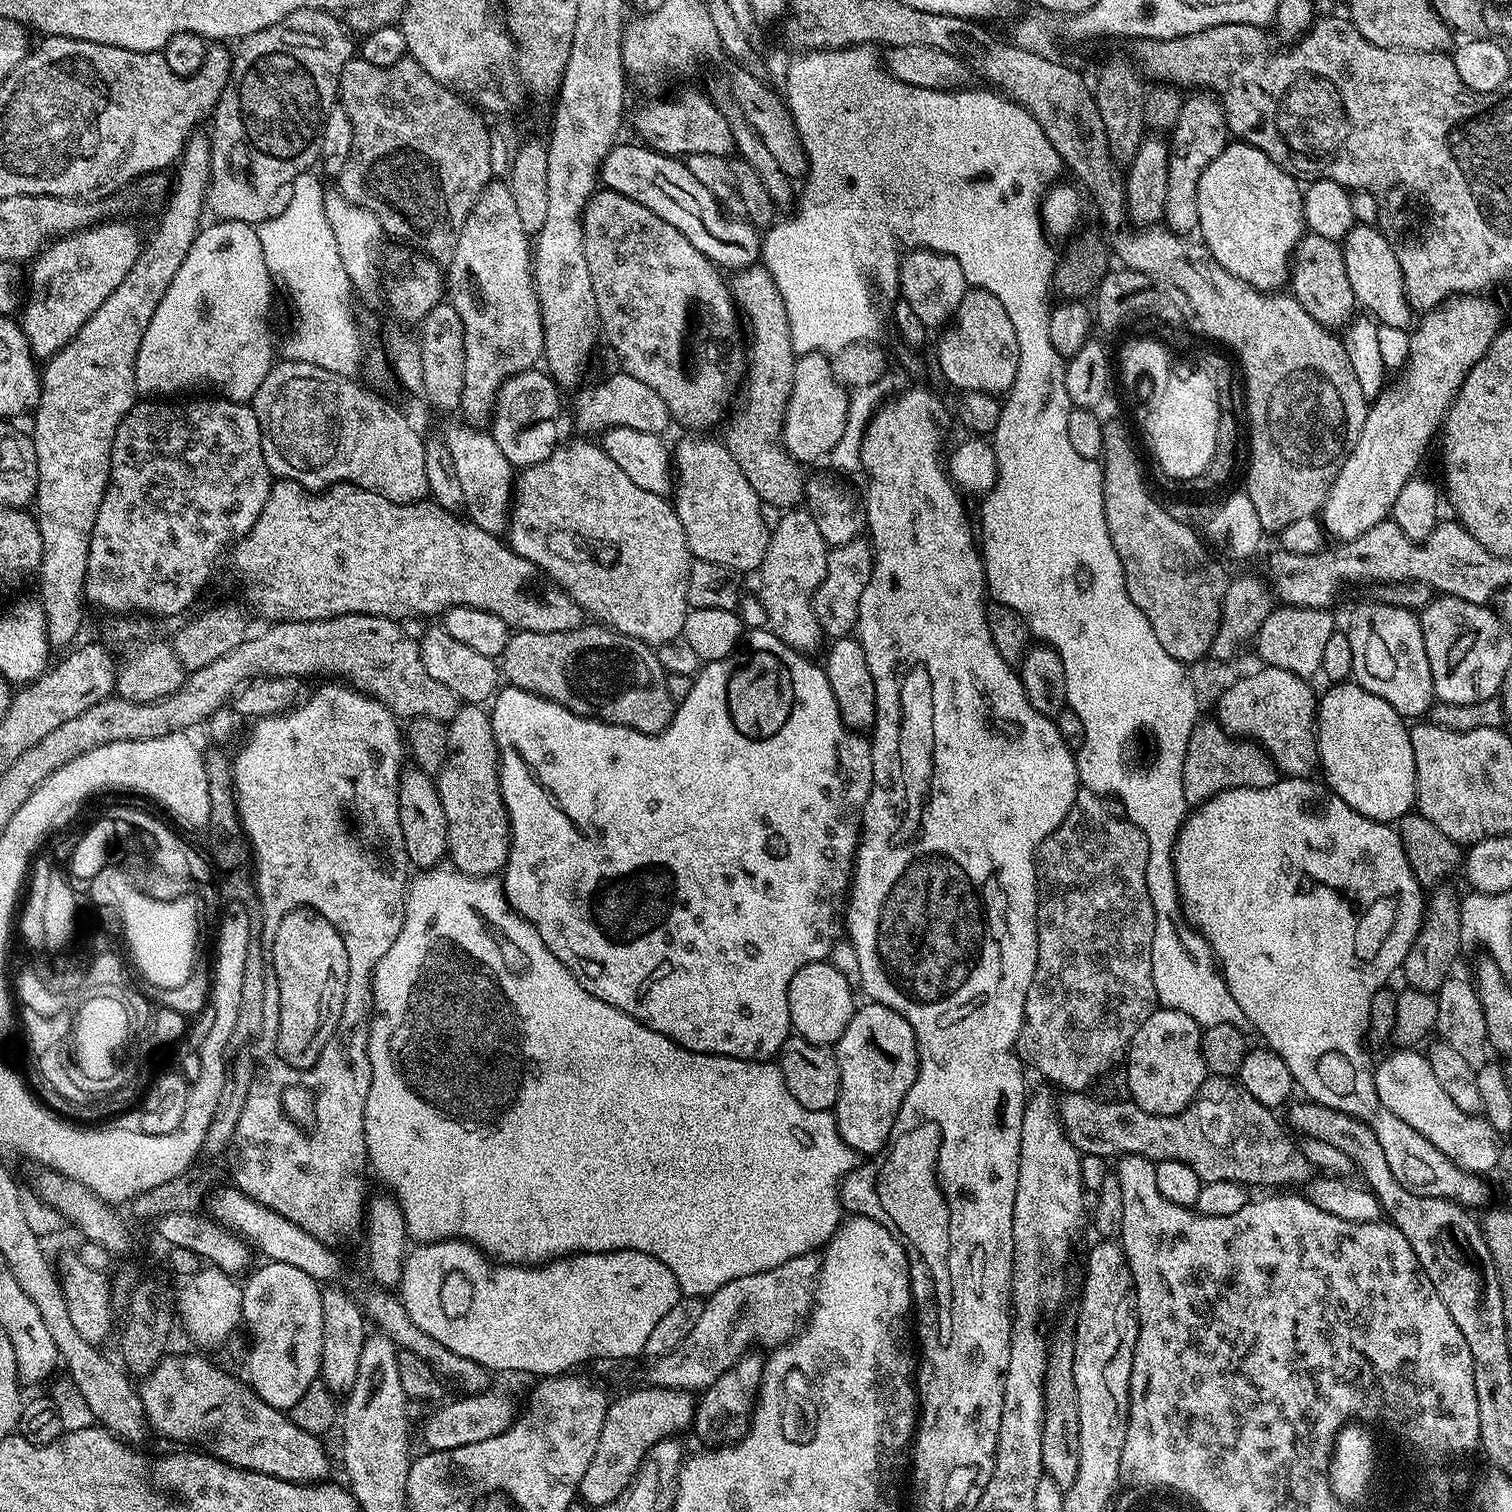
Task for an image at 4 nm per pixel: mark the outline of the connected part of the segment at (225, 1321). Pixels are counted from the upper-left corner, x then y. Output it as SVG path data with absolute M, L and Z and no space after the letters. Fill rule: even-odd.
M203 1267L189 1277L176 1294L176 1312L187 1334L200 1346L220 1347L233 1335L243 1321L243 1287L229 1273L220 1268Z

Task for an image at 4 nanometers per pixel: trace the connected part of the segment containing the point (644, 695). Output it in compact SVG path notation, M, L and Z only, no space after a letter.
M585 626L558 634L513 631L503 656L498 660L503 679L513 688L558 702L558 706L566 706L566 710L579 716L591 716L608 724L621 724L642 734L657 736L672 720L674 701L670 698L670 690L666 690L666 673L655 651L644 641L635 640L625 632L613 632L607 626L592 627L596 628Z

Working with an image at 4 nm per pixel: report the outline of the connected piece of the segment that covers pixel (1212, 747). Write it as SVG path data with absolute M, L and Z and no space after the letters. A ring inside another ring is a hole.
M1215 719L1197 721L1187 743L1182 772L1183 794L1190 806L1202 805L1227 789L1268 788L1277 779L1275 762L1259 744L1247 738L1231 737Z

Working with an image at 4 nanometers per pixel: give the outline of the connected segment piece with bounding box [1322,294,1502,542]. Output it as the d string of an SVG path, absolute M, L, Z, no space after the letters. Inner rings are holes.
M1480 294L1453 296L1415 325L1408 342L1408 358L1396 389L1376 397L1366 414L1362 434L1334 478L1324 499L1322 528L1336 542L1366 534L1370 526L1389 519L1395 499L1412 477L1432 435L1441 431L1444 418L1466 374L1483 358L1502 327L1500 308Z

